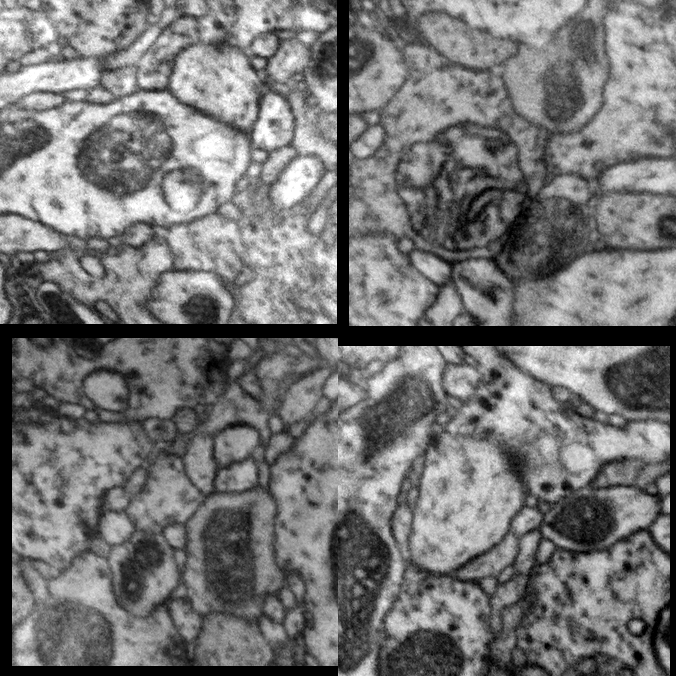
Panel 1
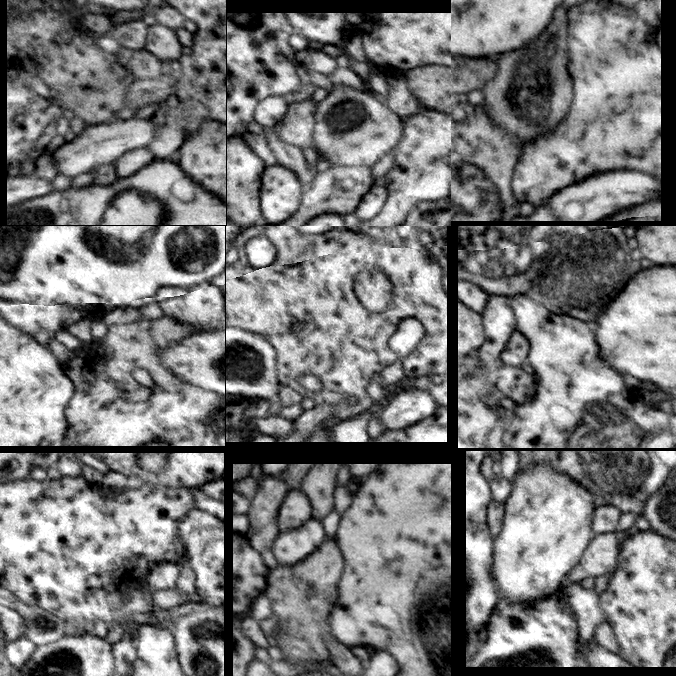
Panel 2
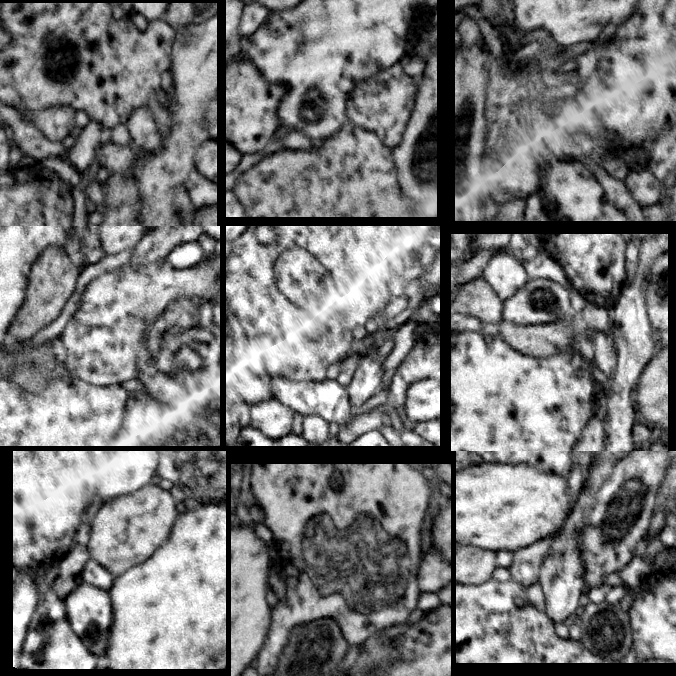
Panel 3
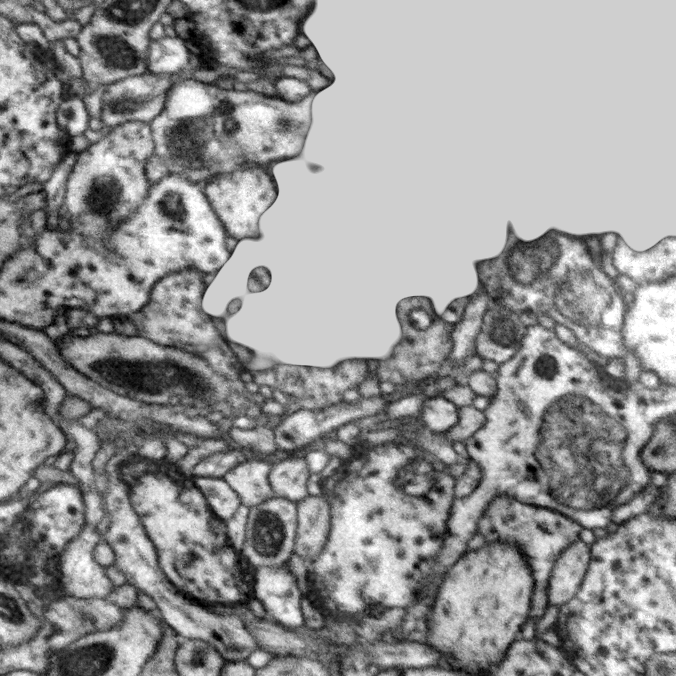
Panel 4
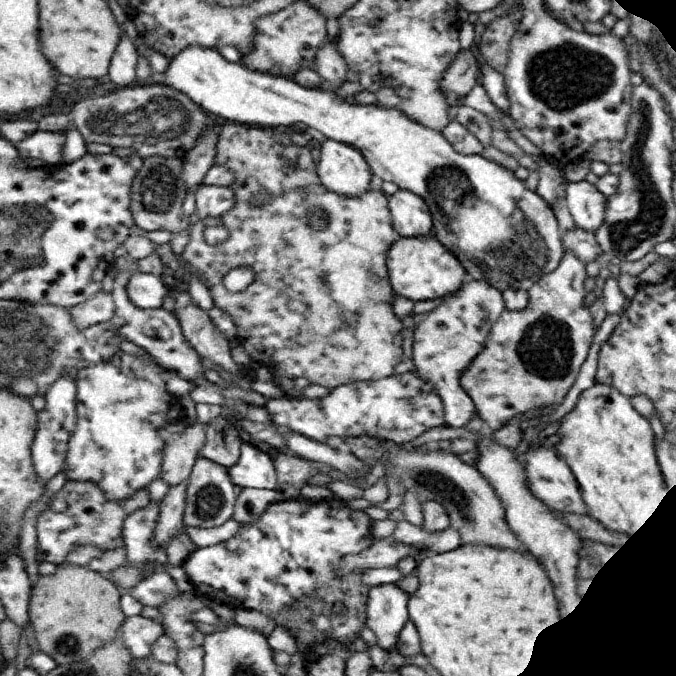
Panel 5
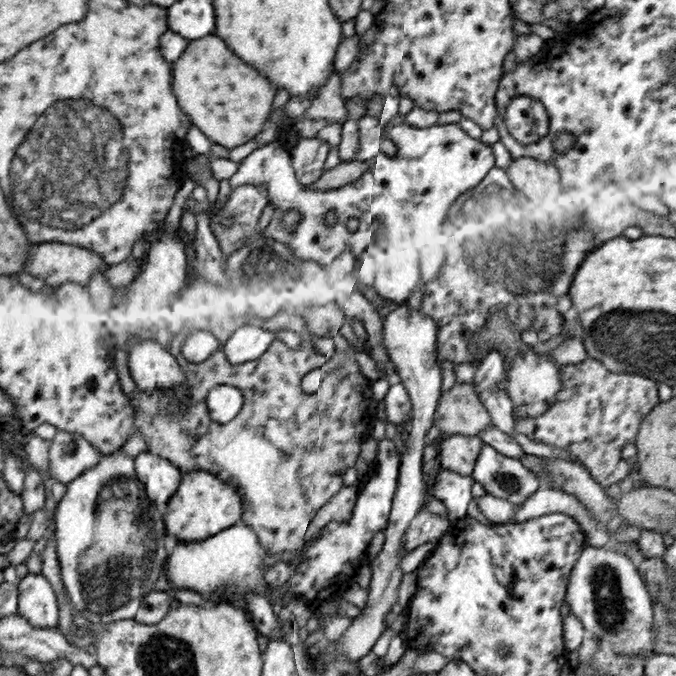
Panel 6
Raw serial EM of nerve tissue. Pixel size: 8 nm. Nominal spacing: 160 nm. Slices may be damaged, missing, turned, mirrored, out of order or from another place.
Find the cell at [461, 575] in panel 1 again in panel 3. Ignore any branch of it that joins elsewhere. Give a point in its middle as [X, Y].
[471, 566]

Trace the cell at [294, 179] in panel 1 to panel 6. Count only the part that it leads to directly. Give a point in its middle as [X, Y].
[151, 366]

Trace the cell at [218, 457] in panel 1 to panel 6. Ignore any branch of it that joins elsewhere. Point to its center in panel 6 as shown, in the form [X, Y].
[455, 489]

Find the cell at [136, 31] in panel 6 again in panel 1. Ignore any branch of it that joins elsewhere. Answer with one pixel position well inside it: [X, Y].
[655, 94]

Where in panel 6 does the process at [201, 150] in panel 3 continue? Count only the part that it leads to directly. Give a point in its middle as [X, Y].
[162, 476]

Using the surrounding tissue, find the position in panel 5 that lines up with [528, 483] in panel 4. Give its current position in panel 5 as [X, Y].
[34, 298]

